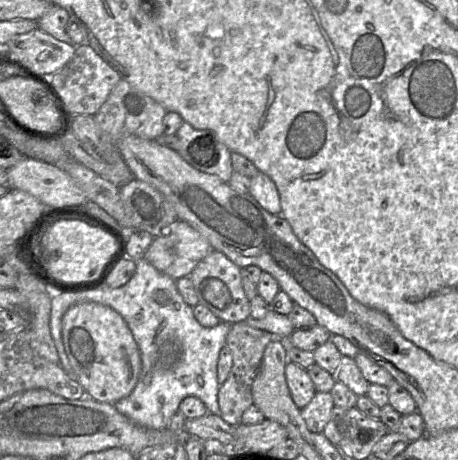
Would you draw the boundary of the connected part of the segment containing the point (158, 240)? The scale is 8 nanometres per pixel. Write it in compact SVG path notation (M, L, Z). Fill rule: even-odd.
M177 220L164 235L154 238L143 258L177 280L189 276L212 251L213 247L204 236L188 223Z

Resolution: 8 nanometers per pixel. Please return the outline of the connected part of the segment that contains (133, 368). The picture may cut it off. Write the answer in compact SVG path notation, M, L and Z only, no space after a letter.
M96 302L75 304L62 318L62 340L87 396L114 405L130 395L140 377L141 355L128 324L118 312Z

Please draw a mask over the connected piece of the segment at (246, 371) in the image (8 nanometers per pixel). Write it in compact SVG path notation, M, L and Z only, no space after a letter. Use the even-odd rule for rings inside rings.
M247 322L231 325L227 334L226 345L233 356L233 365L227 380L220 385L218 404L220 417L228 424L239 425L243 413L253 404L252 384L260 367L266 346L274 339L268 331L254 328Z

